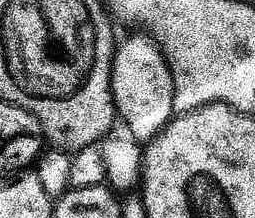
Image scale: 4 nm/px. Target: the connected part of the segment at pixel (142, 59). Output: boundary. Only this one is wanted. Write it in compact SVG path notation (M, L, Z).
M150 35L127 37L118 42L115 60L111 66L111 93L115 97L115 111L120 122L127 124L126 132L140 143L150 143L162 133L176 116L175 84L167 56L160 49L158 41Z

